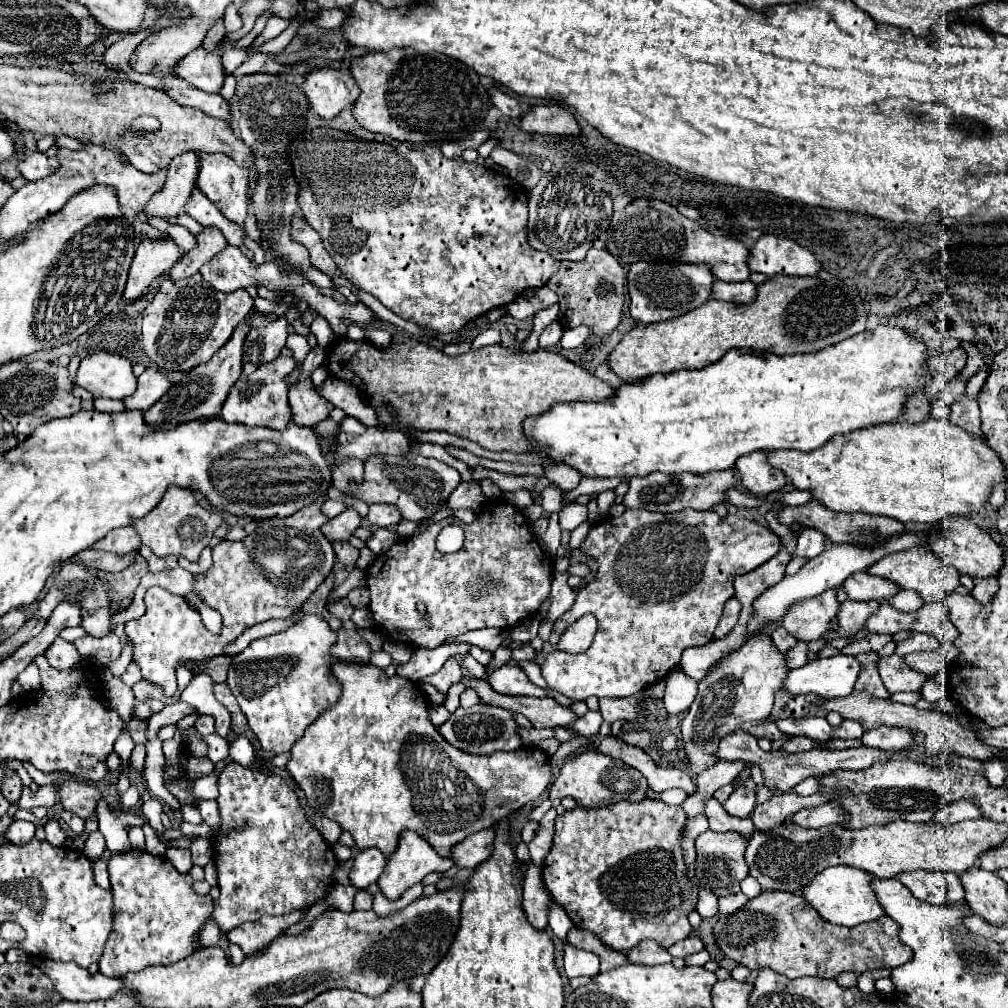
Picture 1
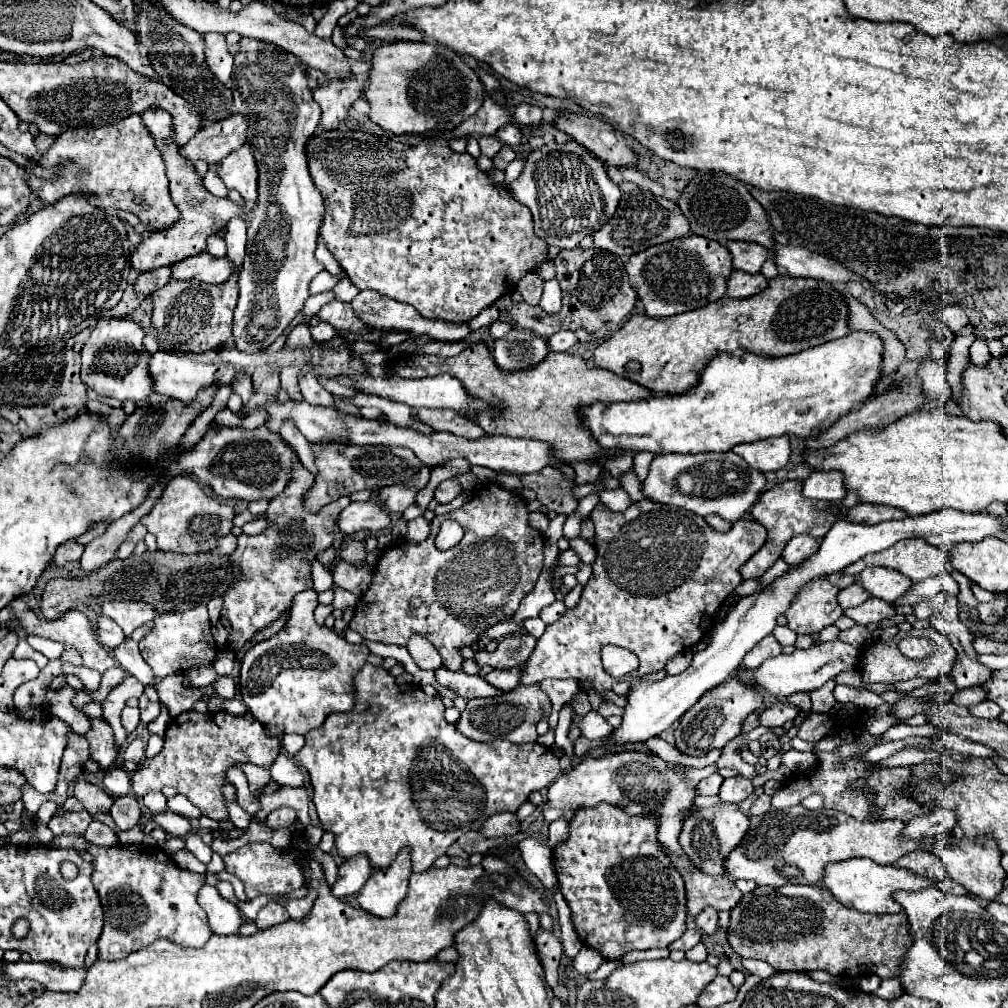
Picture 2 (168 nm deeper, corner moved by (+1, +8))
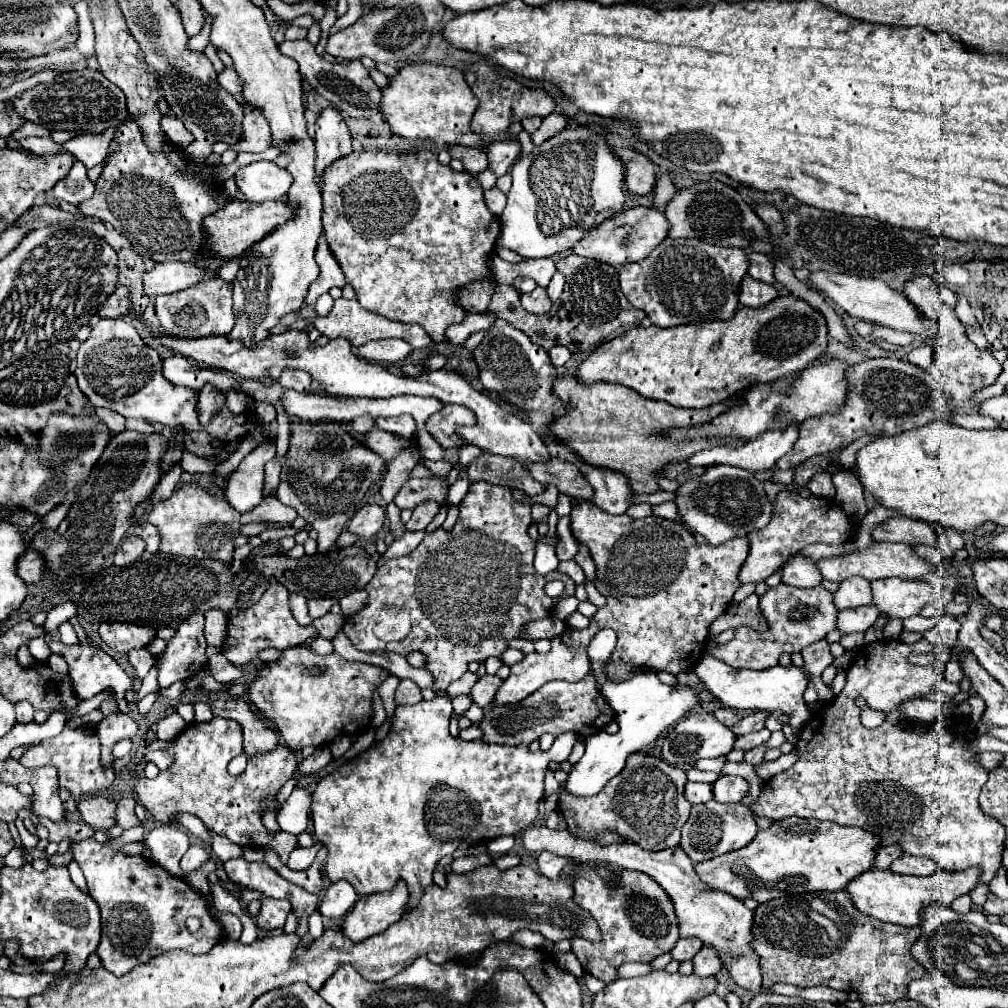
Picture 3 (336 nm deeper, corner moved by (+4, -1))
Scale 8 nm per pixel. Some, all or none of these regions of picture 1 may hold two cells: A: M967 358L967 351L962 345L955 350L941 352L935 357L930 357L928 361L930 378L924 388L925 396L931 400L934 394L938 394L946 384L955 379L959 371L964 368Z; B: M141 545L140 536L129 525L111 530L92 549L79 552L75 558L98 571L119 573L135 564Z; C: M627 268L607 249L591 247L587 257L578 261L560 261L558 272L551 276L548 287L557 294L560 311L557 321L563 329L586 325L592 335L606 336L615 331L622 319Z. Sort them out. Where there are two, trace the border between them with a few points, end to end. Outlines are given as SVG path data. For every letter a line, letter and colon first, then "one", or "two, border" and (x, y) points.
A: one
B: two, border (91, 549), (108, 550), (116, 554), (132, 550), (137, 551)
C: one

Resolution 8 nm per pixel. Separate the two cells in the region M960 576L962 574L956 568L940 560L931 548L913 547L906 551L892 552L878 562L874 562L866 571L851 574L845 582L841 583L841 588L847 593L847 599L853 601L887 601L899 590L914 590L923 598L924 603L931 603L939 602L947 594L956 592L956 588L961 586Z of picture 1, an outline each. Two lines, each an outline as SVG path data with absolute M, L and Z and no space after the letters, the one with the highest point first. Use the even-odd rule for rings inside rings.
M926 546L892 552L892 554L883 557L878 562L874 562L866 571L873 576L879 576L894 582L899 590L914 590L923 598L924 603L939 602L947 594L956 592L956 588L961 586L960 576L962 574L956 568L945 564L935 552L931 551L931 548Z
M867 571L851 574L841 588L847 593L847 599L853 601L887 601L899 592L894 582L868 574Z

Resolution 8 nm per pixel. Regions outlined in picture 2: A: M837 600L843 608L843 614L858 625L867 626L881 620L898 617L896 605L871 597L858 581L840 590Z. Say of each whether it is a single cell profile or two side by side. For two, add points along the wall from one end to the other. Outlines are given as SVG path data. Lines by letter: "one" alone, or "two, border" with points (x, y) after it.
A: two, border (871, 597), (868, 597), (858, 605), (843, 609)

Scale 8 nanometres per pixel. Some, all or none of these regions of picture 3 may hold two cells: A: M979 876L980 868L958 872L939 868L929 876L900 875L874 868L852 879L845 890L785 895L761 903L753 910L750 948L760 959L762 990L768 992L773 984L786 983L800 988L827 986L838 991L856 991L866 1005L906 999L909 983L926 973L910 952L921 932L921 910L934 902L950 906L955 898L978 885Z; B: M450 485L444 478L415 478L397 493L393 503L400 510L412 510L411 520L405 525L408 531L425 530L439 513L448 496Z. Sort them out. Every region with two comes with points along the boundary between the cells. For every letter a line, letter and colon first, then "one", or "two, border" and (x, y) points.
A: two, border (843, 890), (846, 892), (851, 903), (860, 912), (868, 916), (903, 926), (918, 926)
B: two, border (441, 504), (429, 498), (420, 502), (412, 510)

